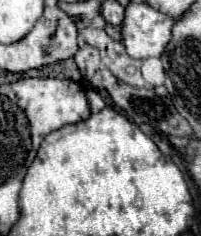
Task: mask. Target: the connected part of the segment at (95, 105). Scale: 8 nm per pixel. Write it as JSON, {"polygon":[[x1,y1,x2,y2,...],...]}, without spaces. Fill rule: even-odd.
{"polygon":[[88,89,88,91,86,91,86,97,88,97,88,103,90,103,90,111,92,111,92,113,98,113,98,111,102,111,102,109,106,107,104,99,102,99,96,91]]}

